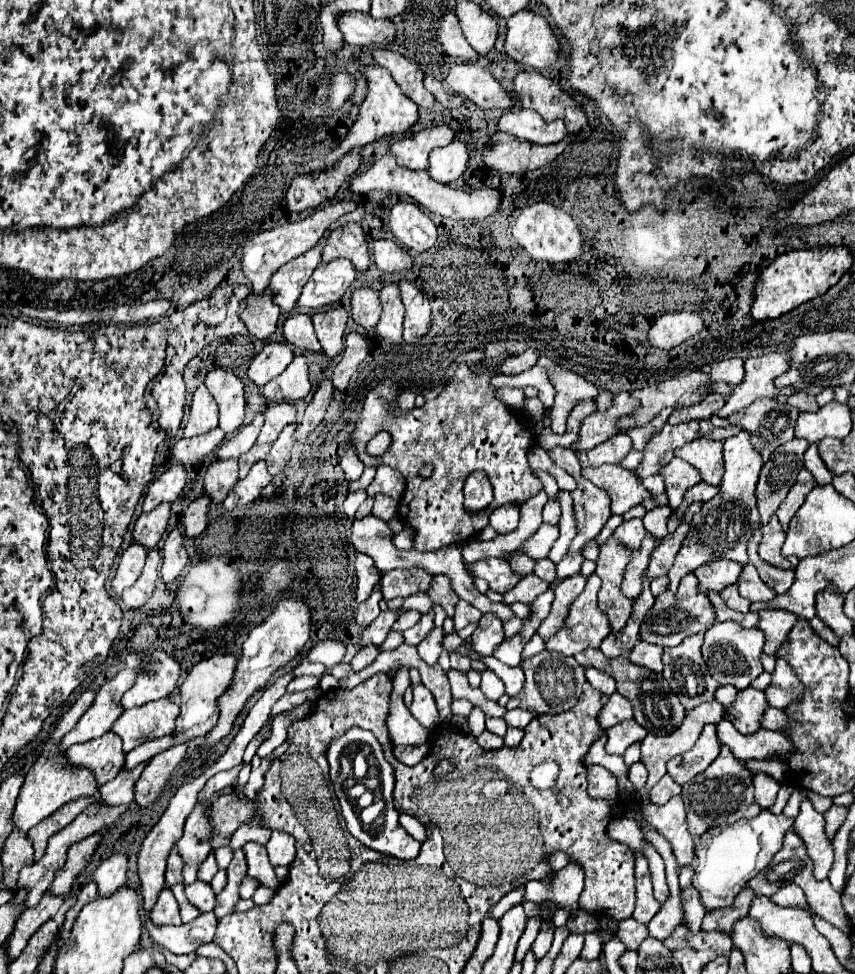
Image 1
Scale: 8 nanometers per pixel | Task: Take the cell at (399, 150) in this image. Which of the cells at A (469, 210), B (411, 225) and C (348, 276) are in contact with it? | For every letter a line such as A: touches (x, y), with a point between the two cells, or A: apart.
A: touches (404, 166)
B: apart
C: apart

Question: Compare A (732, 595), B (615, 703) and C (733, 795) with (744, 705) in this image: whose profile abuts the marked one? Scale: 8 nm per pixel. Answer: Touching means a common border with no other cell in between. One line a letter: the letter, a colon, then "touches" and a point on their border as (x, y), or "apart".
A: apart
B: apart
C: apart

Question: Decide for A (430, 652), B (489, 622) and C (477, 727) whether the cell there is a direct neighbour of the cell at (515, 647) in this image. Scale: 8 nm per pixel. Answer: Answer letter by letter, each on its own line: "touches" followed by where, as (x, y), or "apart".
A: apart
B: touches (498, 646)
C: apart

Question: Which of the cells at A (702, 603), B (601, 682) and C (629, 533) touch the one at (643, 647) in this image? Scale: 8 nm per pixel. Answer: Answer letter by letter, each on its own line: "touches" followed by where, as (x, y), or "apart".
A: touches (652, 643)
B: apart
C: apart

